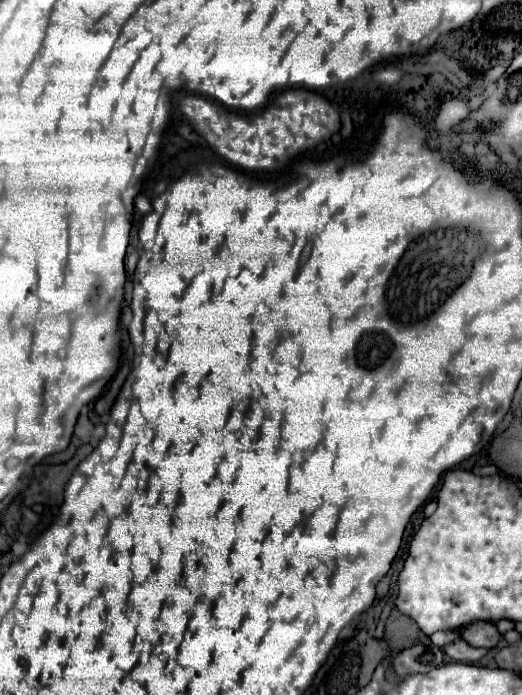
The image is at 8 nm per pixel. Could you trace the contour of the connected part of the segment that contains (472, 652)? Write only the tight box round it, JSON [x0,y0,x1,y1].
[444,637,486,663]

